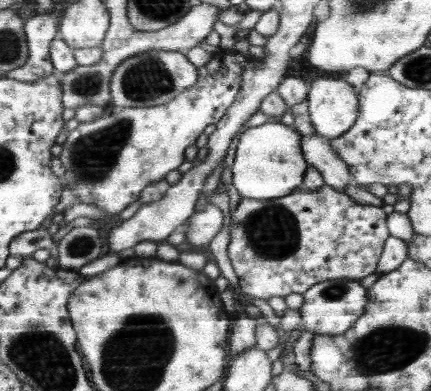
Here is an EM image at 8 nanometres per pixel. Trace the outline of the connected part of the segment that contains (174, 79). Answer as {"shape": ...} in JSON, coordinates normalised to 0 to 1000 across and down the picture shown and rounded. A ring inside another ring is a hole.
{"shape":[[[343,128],[285,156],[258,197],[258,266],[288,276],[353,276],[394,261],[462,207],[459,171],[427,133]]]}

